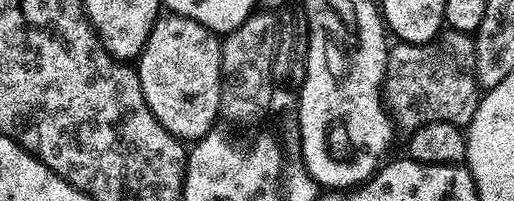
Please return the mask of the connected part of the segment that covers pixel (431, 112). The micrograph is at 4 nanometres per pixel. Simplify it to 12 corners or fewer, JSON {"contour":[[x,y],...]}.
{"contour":[[445,31],[396,42],[386,102],[405,130],[467,126],[480,105],[476,46]]}

